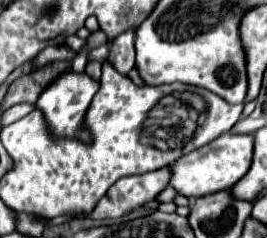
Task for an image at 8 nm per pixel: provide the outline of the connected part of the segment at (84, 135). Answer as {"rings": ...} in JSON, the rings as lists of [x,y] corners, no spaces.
{"rings":[[[66,71],[60,75],[60,79],[56,77],[38,97],[36,107],[42,111],[42,115],[46,115],[46,123],[50,127],[50,131],[58,137],[78,137],[88,141],[90,135],[88,131],[82,127],[82,117],[92,101],[92,97],[96,95],[96,91],[100,89],[100,81],[92,79],[88,73],[74,73],[74,71]]]}

